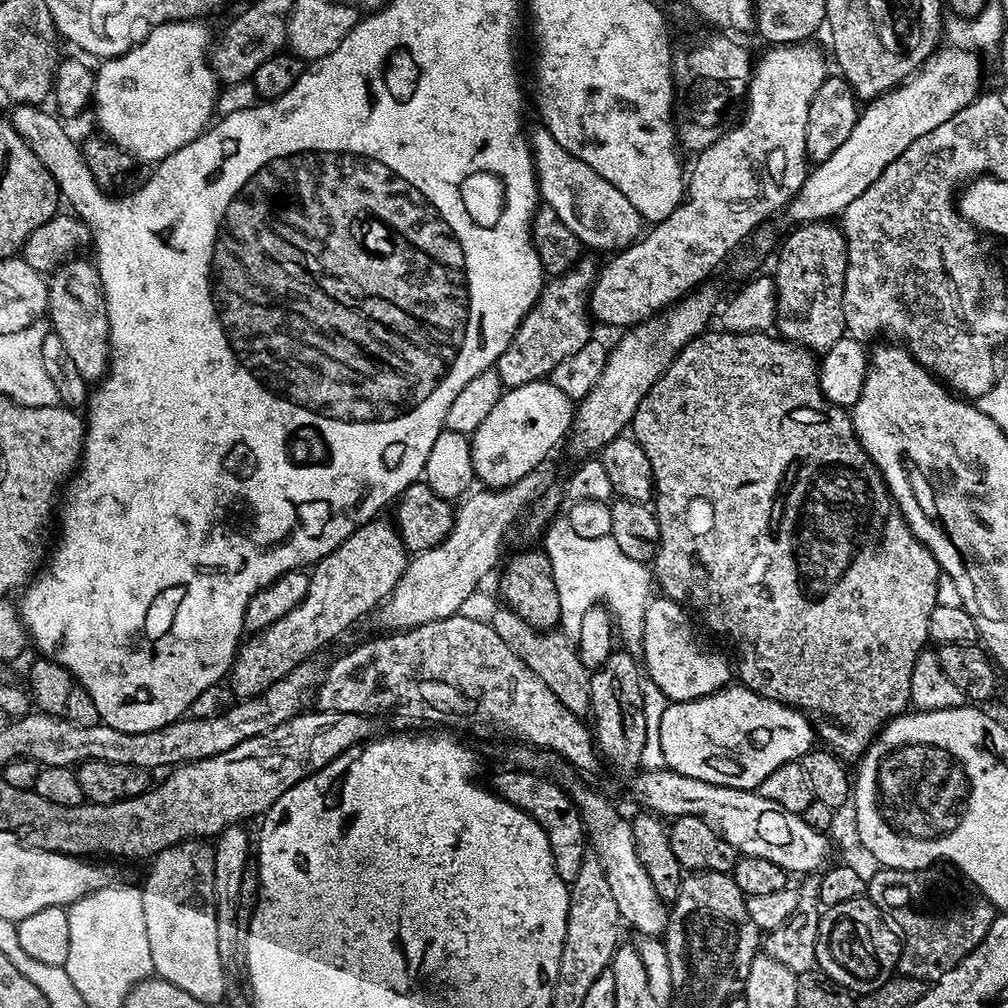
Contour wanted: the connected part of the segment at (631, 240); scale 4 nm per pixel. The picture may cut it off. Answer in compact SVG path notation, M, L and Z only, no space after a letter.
M537 126L530 132L530 147L532 159L536 165L536 183L538 196L547 207L554 210L554 214L587 249L597 248L600 252L615 254L635 244L642 235L642 217L638 210L630 204L630 198L618 190L602 174L598 174L586 162L574 158L574 154L567 152L558 142L554 142L548 129Z

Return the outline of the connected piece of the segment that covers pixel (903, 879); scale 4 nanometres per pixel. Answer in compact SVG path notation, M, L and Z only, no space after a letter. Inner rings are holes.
M880 866L875 870L877 872L873 876L867 877L866 895L879 906L885 917L896 916L896 931L902 941L899 975L925 982L940 980L942 974L958 966L966 954L984 941L990 926L996 921L998 912L995 908L988 912L984 912L984 908L976 908L976 912L964 912L964 916L952 916L952 920L924 920L924 916L912 916L908 908L900 908L900 904L904 904L904 896L908 896L908 888L896 888L896 892L888 892L888 896L884 896L884 888L888 888L888 884L916 884L916 880L912 880L912 876L900 876L900 868ZM892 908L896 908L896 912L892 912Z

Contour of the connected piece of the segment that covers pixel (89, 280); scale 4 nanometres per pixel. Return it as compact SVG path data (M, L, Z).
M72 258L51 273L46 316L82 378L99 382L110 367L106 302L95 263L80 259Z

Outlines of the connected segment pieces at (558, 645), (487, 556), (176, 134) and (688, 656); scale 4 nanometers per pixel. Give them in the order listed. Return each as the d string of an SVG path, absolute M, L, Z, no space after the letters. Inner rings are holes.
M501 606L493 616L490 623L494 630L498 630L498 636L502 638L532 670L550 686L554 692L554 698L566 706L576 716L584 718L589 715L592 707L590 698L590 682L592 672L589 665L582 659L571 639L560 630L541 630L524 620L517 612L513 612L508 606Z
M547 463L539 464L530 470L530 474L526 474L526 478L514 482L510 488L473 491L463 501L465 504L455 509L449 536L438 546L417 552L409 559L402 578L378 609L380 624L384 627L381 629L407 630L457 615L463 609L460 607L475 594L480 579L496 563L501 563L504 535L511 530L520 511L527 504L535 505L553 487L552 472L548 467Z
M193 18L191 20L173 20L166 24L155 25L149 31L152 33L148 37L145 35L129 52L124 53L122 56L105 59L101 63L104 65L100 69L98 67L95 69L94 108L96 106L96 120L100 123L101 130L104 131L101 133L111 140L113 144L124 148L130 154L134 154L137 160L141 162L149 162L148 160L159 162L165 160L170 154L182 150L182 146L186 146L191 140L198 139L201 132L205 131L213 123L214 117L217 115L216 99L222 91L222 84L210 67L210 45L213 43L214 37L212 38L211 34L208 33L207 26L200 23L204 22Z
M667 598L653 599L646 610L642 664L646 669L647 679L651 683L653 680L660 687L661 694L669 696L667 699L672 702L697 700L714 694L729 687L731 680L728 679L731 676L733 679L734 676L733 665L732 668L728 665L727 658L722 653L707 648L696 637L691 619L693 620L693 617L686 611L683 603Z

